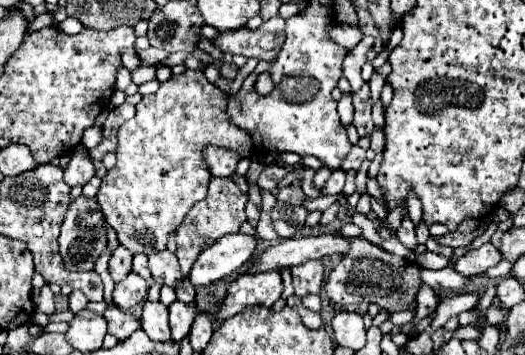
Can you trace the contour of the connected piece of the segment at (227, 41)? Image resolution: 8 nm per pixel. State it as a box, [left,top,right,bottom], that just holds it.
[211,16,285,60]

